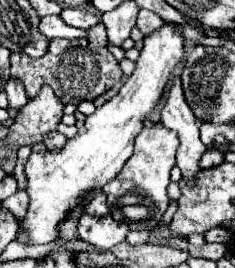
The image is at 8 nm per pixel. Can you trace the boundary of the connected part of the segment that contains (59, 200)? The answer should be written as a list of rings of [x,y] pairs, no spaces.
[[[163,23],[143,39],[143,49],[137,59],[137,67],[117,97],[109,99],[103,107],[97,107],[93,115],[85,119],[85,125],[73,139],[67,141],[59,153],[31,153],[25,175],[29,179],[29,211],[21,227],[29,233],[29,245],[51,243],[57,239],[57,225],[65,219],[67,211],[73,209],[81,197],[89,191],[99,191],[105,181],[111,181],[125,161],[133,153],[133,141],[141,133],[145,119],[161,101],[163,91],[171,79],[173,69],[185,55],[185,37],[181,27],[175,23]]]

